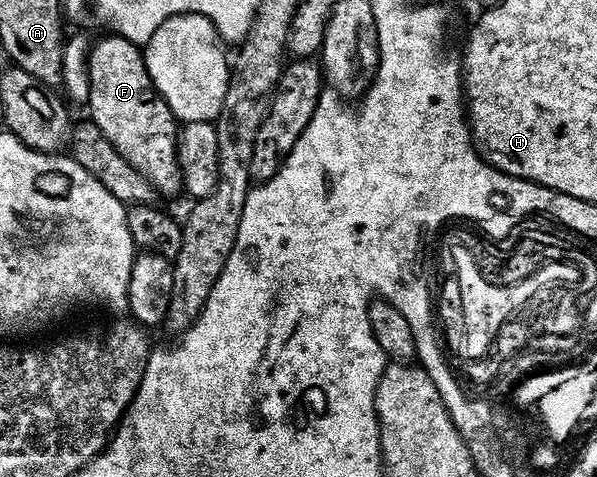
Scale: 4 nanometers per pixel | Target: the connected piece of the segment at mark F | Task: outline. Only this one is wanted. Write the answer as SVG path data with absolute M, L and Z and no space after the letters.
M117 32L110 35L111 38L95 41L90 47L89 121L96 123L100 132L112 140L116 150L153 184L159 195L174 194L183 189L178 156L180 123L154 87L152 76L148 76L146 55L139 43L130 42Z

